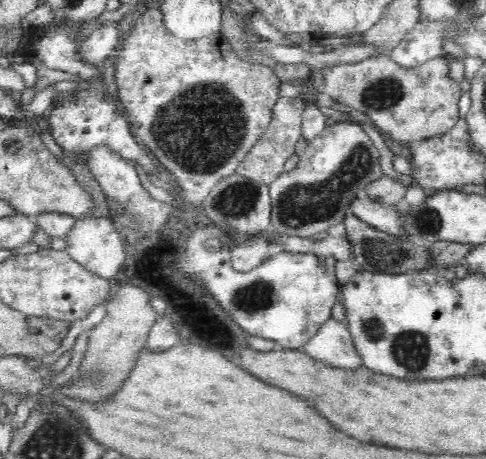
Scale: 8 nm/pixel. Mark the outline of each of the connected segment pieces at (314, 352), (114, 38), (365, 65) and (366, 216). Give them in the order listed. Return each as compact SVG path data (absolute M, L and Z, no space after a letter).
M330 317L318 327L316 334L302 347L308 356L338 368L363 366L362 357L358 356L346 324Z
M104 22L100 28L94 30L85 41L81 42L80 57L85 62L102 65L112 50L117 48L120 30L116 25L117 22Z
M389 54L362 62L334 64L318 69L308 79L311 90L328 94L336 103L364 112L390 140L405 145L440 136L456 126L461 100L460 85L450 78L448 58L430 59L415 68L400 66Z
M366 190L360 191L356 198L352 198L350 208L354 216L362 222L370 224L376 230L395 234L396 236L406 236L406 233L402 232L402 225L399 224L395 206L384 206L372 200L366 194Z

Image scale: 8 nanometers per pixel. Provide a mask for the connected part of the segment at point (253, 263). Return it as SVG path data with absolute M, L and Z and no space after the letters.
M252 236L240 244L234 243L231 247L231 263L234 270L246 272L259 266L260 262L282 252L281 242L270 242L260 236Z

